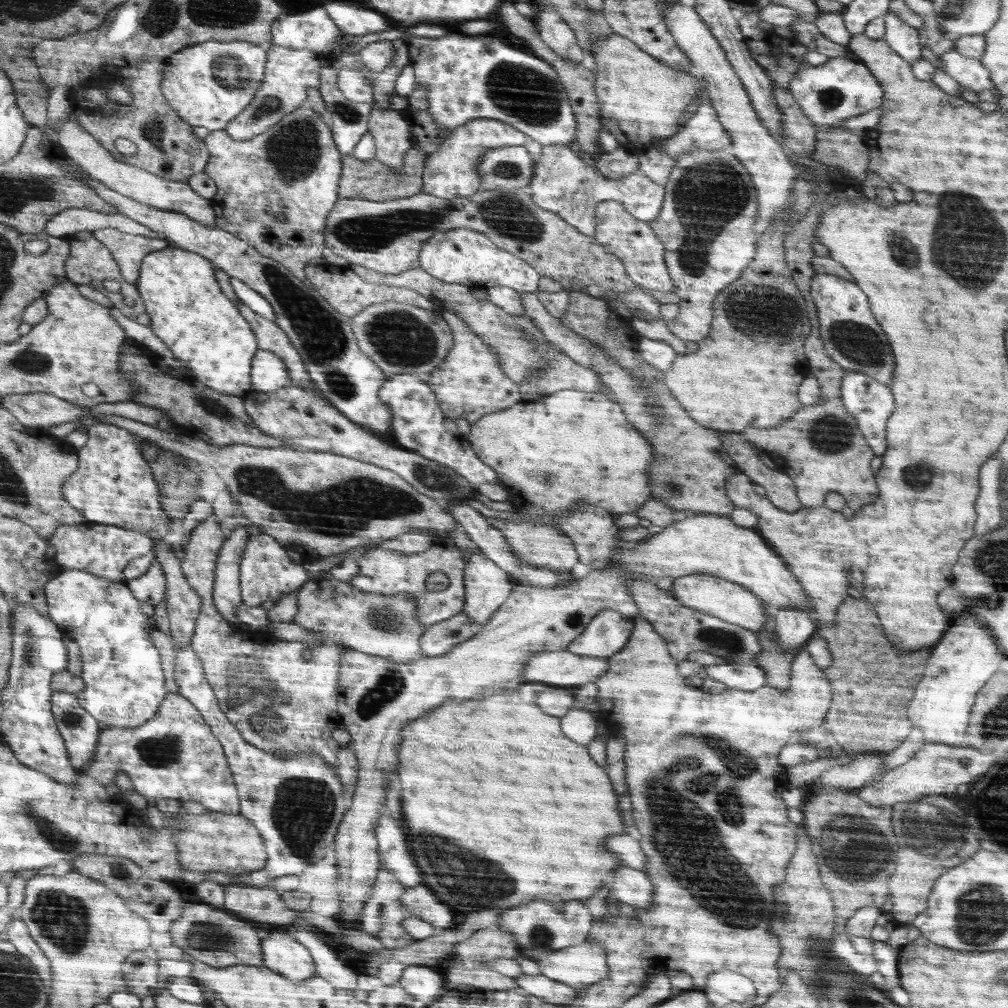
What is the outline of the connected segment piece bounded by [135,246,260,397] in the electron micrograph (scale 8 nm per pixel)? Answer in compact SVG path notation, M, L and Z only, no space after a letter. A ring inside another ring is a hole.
M167 246L143 258L142 271L135 286L146 304L146 313L151 319L154 334L182 364L188 366L192 377L222 394L244 397L244 394L250 391L251 363L260 349L258 336L238 307L222 293L213 264L207 258L178 247Z

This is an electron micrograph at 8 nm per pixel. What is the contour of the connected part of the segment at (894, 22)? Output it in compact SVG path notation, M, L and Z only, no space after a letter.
M886 11L884 22L885 36L883 40L898 56L902 57L910 66L915 60L922 57L916 28L912 28L890 11Z

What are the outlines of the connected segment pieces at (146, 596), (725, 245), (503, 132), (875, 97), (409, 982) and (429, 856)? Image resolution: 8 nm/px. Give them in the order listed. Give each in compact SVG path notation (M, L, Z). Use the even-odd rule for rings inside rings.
M158 561L152 562L151 569L148 569L142 577L135 579L130 585L136 598L150 602L154 607L163 601L166 592L165 574L161 568Z
M692 147L690 153L684 153L676 159L675 168L671 170L670 180L667 182L666 194L664 197L664 202L662 208L660 209L660 214L656 217L655 221L652 221L649 225L654 229L658 237L663 241L663 245L666 247L666 263L667 269L670 272L671 278L674 280L675 284L675 294L678 295L682 301L678 303L679 313L674 318L674 320L665 320L660 313L661 303L656 300L652 295L644 291L630 291L630 293L620 293L617 296L600 296L606 304L611 308L611 302L618 297L623 300L623 305L625 309L628 309L632 317L644 317L644 320L651 320L653 318L662 319L667 327L670 329L672 334L678 336L678 338L691 341L701 341L711 330L711 321L714 320L714 300L716 295L718 295L724 288L727 288L744 272L744 269L748 268L748 265L751 264L753 258L755 257L757 242L755 237L755 218L759 212L759 202L757 201L757 194L754 183L752 182L750 174L744 168L744 165L736 160L734 156L726 156L723 153L723 150L718 151L708 151L700 147Z
M477 118L465 122L462 126L452 130L443 146L430 158L423 170L423 192L438 198L468 197L482 182L479 174L479 160L488 154L488 150L508 148L508 146L524 146L527 134L500 120Z
M850 56L830 57L820 66L802 65L788 90L813 122L816 132L844 128L840 125L842 120L879 108L883 101L883 91L876 78L871 76L860 59L854 60Z
M410 966L398 980L408 994L412 994L416 1000L422 1002L434 1002L440 996L440 990L444 986L444 978L426 966Z
M513 678L508 681L508 690L496 694L496 698L480 698L472 702L448 702L448 706L434 710L432 714L428 714L428 718L418 718L416 722L412 722L412 726L408 726L408 730L404 730L404 746L400 745L398 750L400 768L396 772L395 780L396 784L400 780L402 786L404 827L408 826L405 830L406 843L424 877L423 884L438 896L440 902L458 910L460 919L480 910L520 906L524 904L524 900L526 902L546 900L554 906L566 900L584 900L584 896L590 896L590 892L594 894L600 886L610 882L610 870L614 870L618 864L618 858L604 850L604 838L622 832L622 818L620 818L622 814L616 810L616 794L610 778L606 776L606 769L600 768L592 757L586 754L587 747L583 743L574 744L560 732L558 718L544 714L540 710L542 707L532 704L536 702L537 694L546 690L546 684L519 680Z

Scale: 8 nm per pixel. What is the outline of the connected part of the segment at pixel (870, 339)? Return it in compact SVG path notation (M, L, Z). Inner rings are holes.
M817 274L812 277L812 295L819 320L819 335L828 358L845 371L866 374L878 382L890 382L894 374L894 356L888 338L868 306L867 296L853 282L834 274Z

